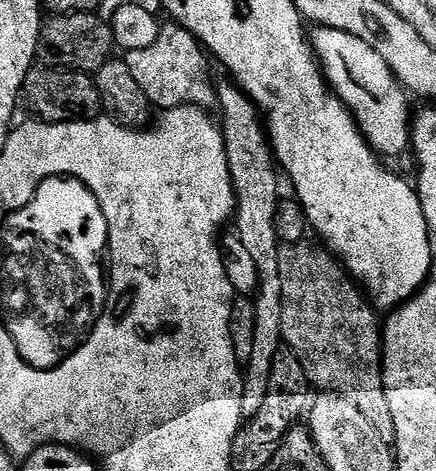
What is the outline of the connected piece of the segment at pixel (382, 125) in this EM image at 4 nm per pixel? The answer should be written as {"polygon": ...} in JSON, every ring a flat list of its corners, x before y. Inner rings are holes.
{"polygon":[[328,26,312,29,309,41,321,63,321,69,330,89,355,116,355,122,372,150,383,154,399,154,409,146,409,94,398,78,381,60,381,56,365,40,334,30]]}

